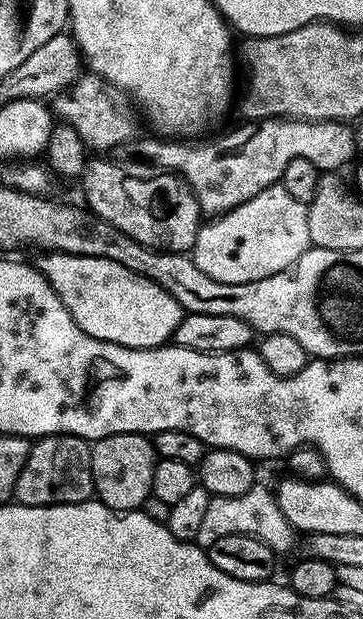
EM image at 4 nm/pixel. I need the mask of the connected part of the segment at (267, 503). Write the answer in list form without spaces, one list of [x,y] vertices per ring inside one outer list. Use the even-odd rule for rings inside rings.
[[[254,486],[251,490],[247,490],[247,494],[239,494],[235,498],[212,497],[210,505],[207,506],[207,514],[200,523],[195,543],[198,548],[208,550],[211,546],[215,546],[215,542],[219,542],[219,538],[228,536],[259,538],[259,542],[266,544],[272,552],[282,554],[281,552],[292,550],[295,530],[287,522],[287,518],[283,518],[283,510],[279,510],[274,489]]]

